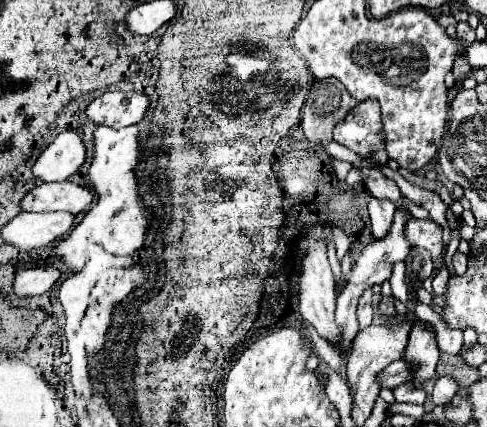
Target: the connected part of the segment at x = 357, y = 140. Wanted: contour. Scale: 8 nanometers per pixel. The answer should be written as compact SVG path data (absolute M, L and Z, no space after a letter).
M366 99L348 111L348 115L334 127L334 141L358 155L372 155L378 163L386 165L388 155L384 151L378 101Z

